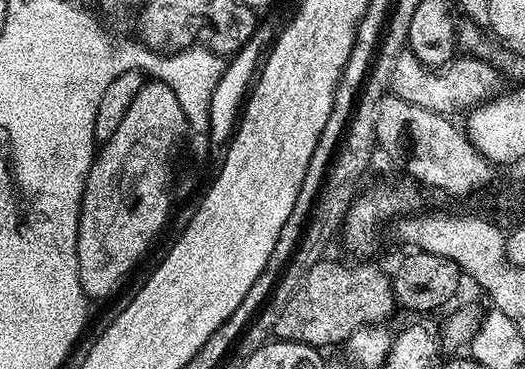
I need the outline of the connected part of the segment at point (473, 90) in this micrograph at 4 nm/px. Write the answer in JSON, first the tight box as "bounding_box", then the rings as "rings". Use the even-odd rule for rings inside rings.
{"bounding_box":[389,53,503,115],"rings":[[[401,53],[399,59],[395,59],[395,68],[391,71],[389,88],[392,96],[407,103],[415,103],[415,107],[427,107],[427,111],[458,115],[457,113],[464,114],[484,101],[490,101],[502,92],[503,77],[496,65],[485,59],[479,61],[475,55],[461,56],[435,70],[424,65],[414,53]]]}

